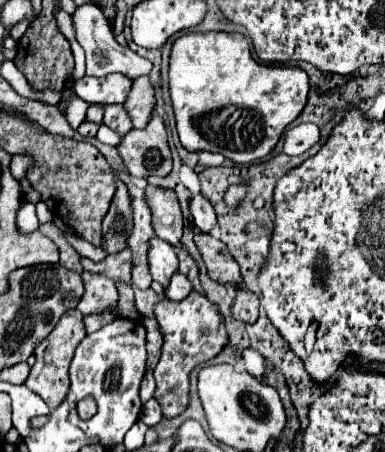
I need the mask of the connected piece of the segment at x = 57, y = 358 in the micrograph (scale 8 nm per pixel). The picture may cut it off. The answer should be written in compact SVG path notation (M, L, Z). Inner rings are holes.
M67 311L59 323L55 325L55 329L51 331L51 335L38 345L34 351L35 363L31 367L29 379L25 381L25 385L33 391L39 393L43 397L43 401L55 409L67 395L69 391L69 363L71 363L71 355L75 351L75 347L81 343L81 339L85 337L85 325L83 325L83 315L81 311ZM41 385L45 385L45 389L41 389Z

